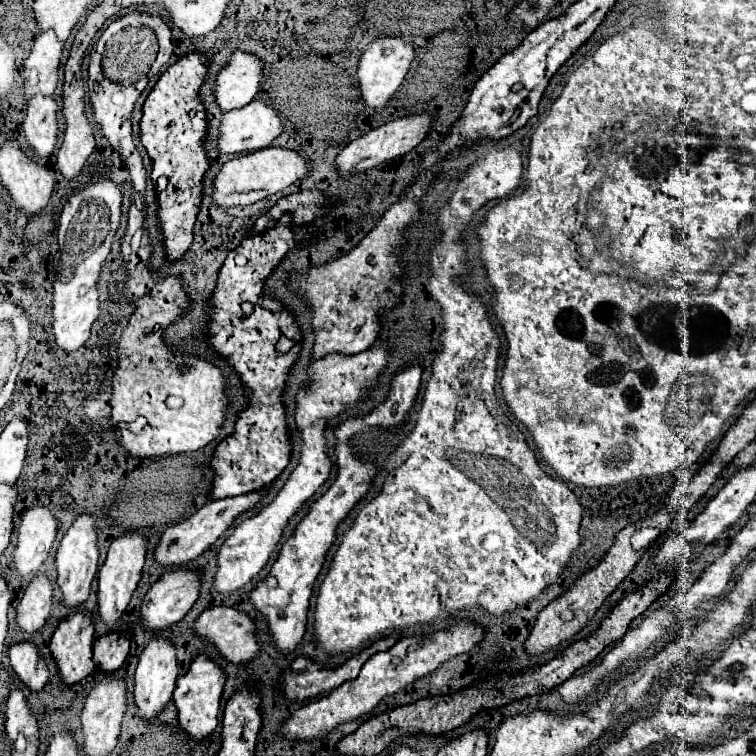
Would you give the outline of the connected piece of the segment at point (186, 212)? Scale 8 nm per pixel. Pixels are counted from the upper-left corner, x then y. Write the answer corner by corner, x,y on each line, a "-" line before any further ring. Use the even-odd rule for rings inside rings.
188,54
172,64
156,82
142,106
140,142
152,160
150,178
168,178
168,186
158,194
156,226
162,232
162,244
166,250
164,264
172,264
182,258
192,240
194,216
202,198
202,176
210,162
202,150
206,134
206,112
198,100
198,88
206,74
208,62
200,54

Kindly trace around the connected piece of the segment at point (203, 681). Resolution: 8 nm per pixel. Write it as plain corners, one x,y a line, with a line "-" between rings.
204,654
194,656
190,670
176,680
174,706
178,710
178,726
196,742
212,736
212,732
218,726
222,686
224,686
224,672
212,660
208,660
208,656
204,656

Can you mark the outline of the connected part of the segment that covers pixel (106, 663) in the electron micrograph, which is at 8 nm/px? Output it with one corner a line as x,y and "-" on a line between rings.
110,632
94,642
92,662
96,664
96,668
100,672
112,674
122,668
126,656
128,656
128,648
130,648
130,642
128,642
126,634

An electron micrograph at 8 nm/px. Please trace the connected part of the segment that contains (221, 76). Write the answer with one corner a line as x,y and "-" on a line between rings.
232,52
214,80
212,96
220,110
246,106
260,90
262,62
246,52

